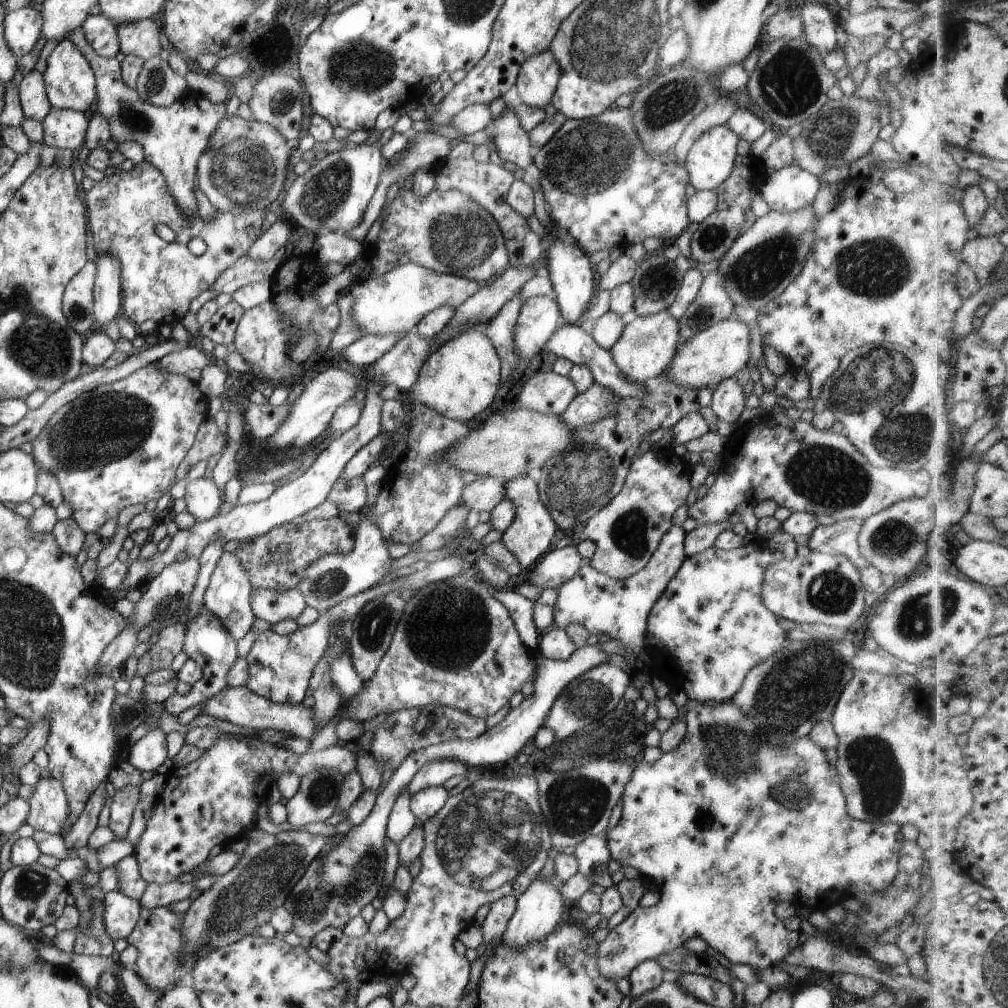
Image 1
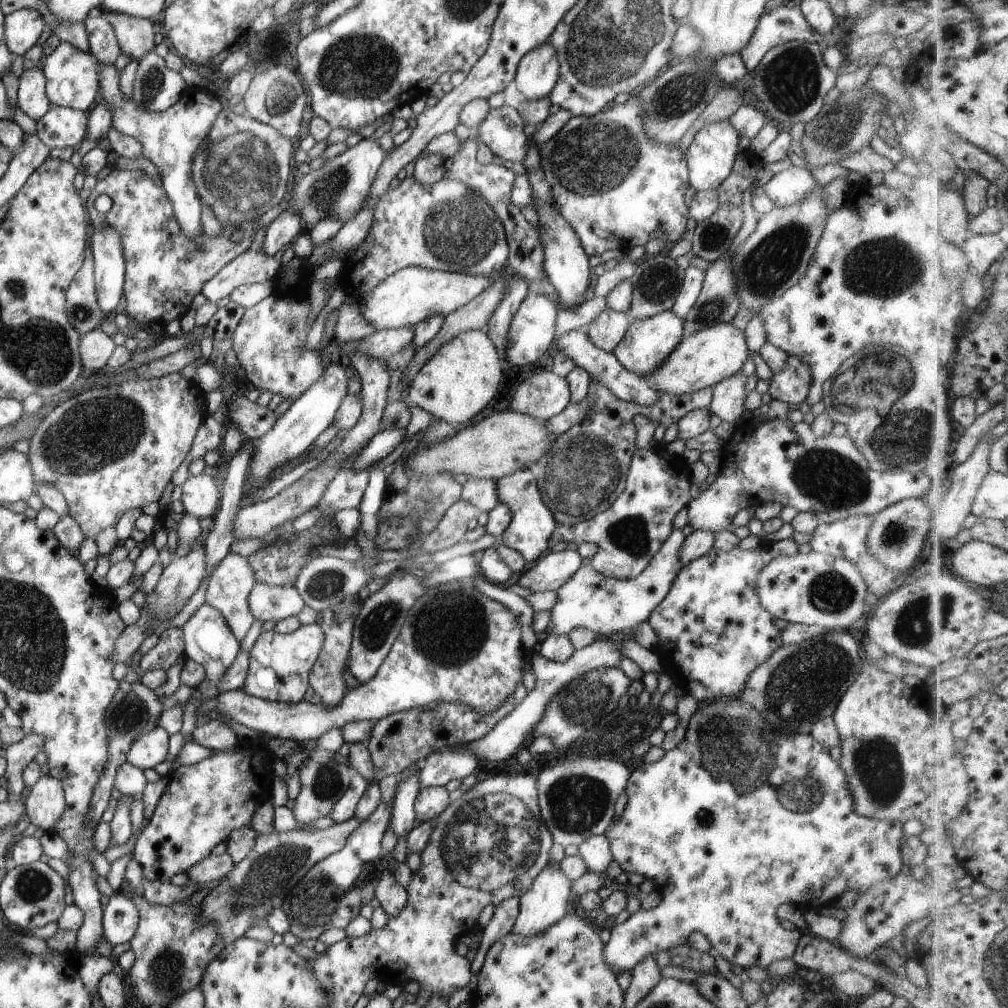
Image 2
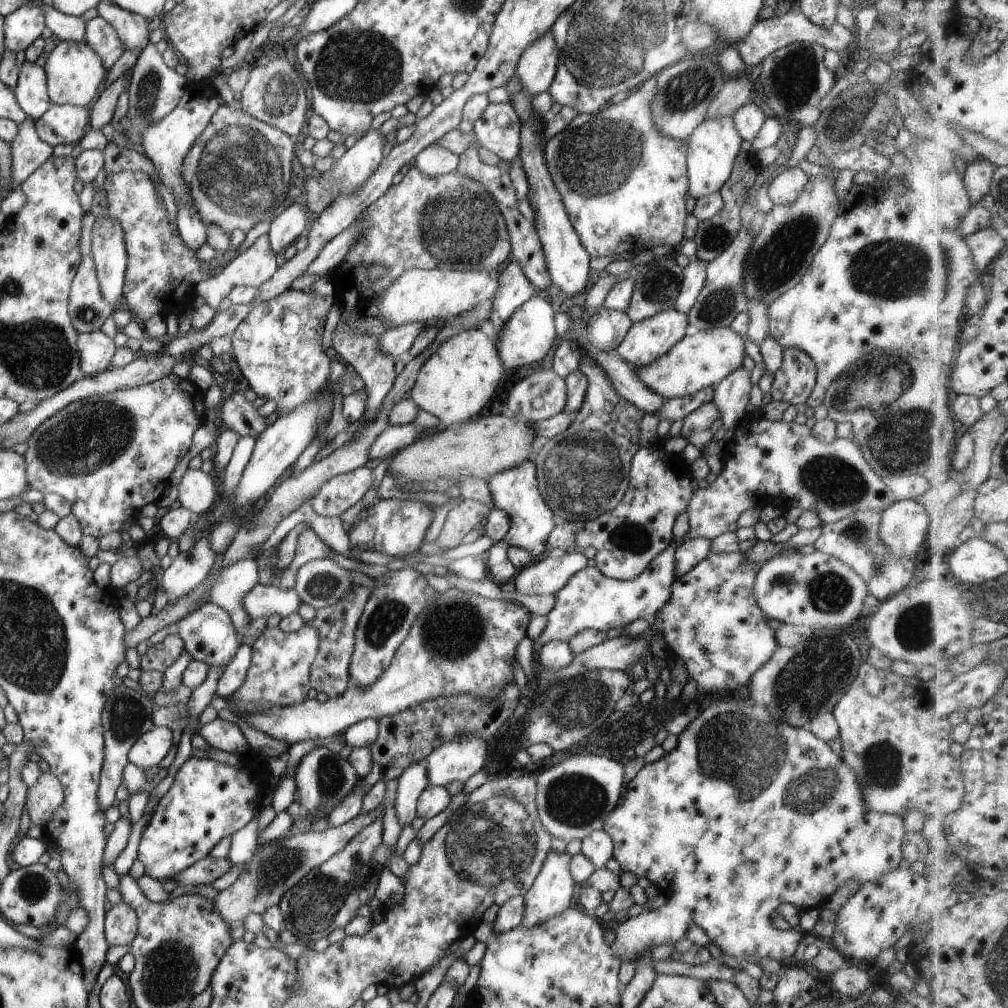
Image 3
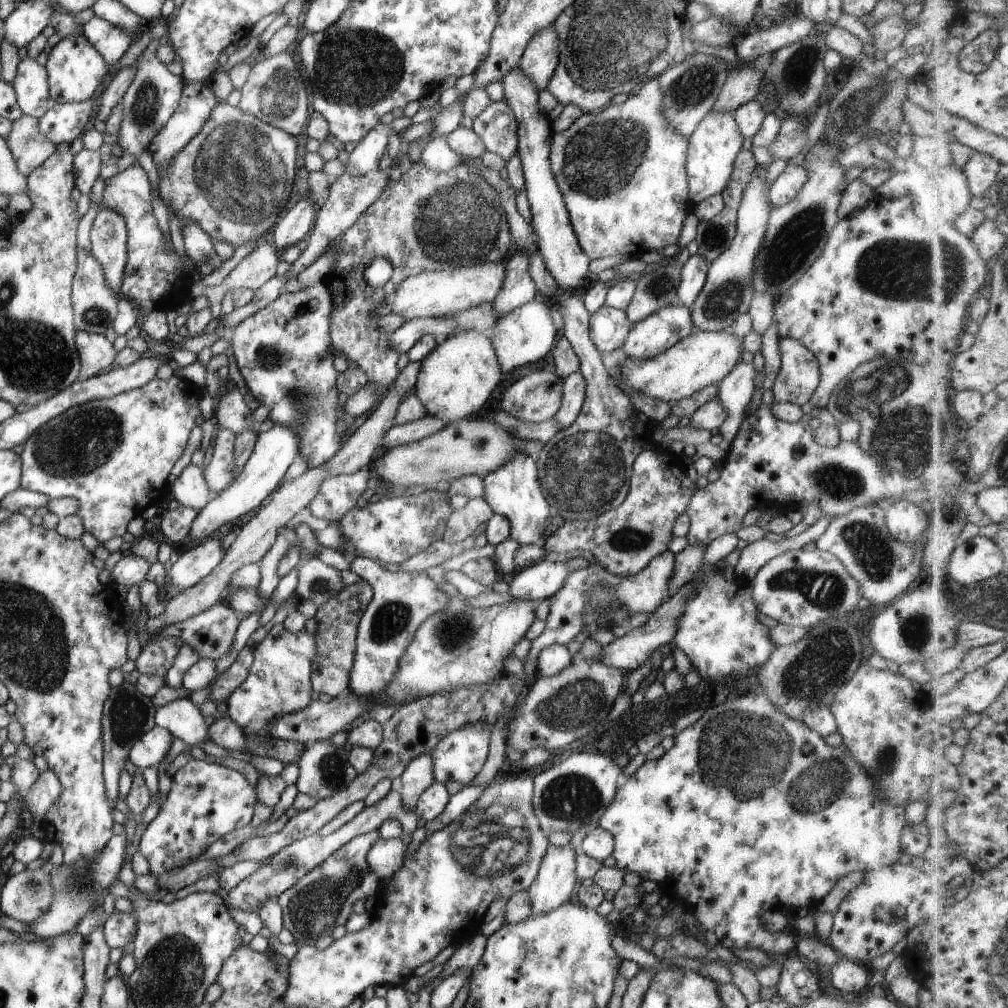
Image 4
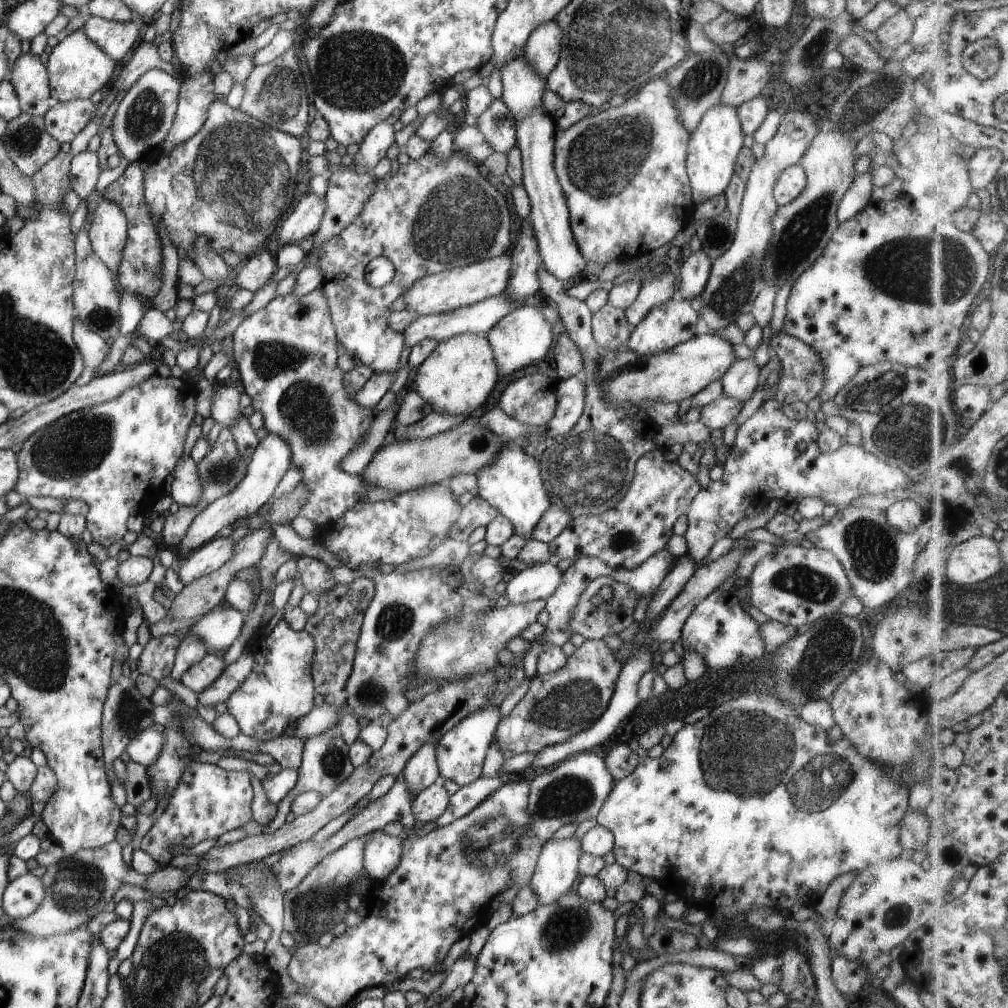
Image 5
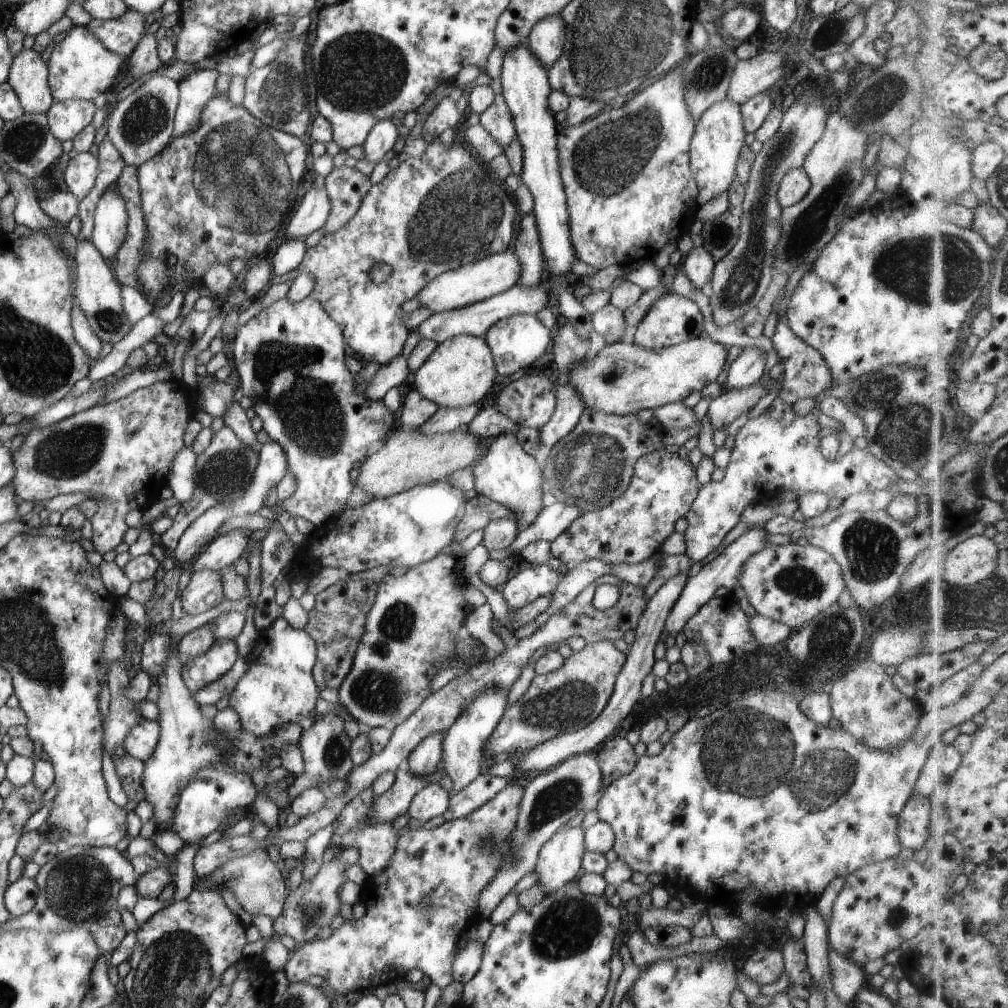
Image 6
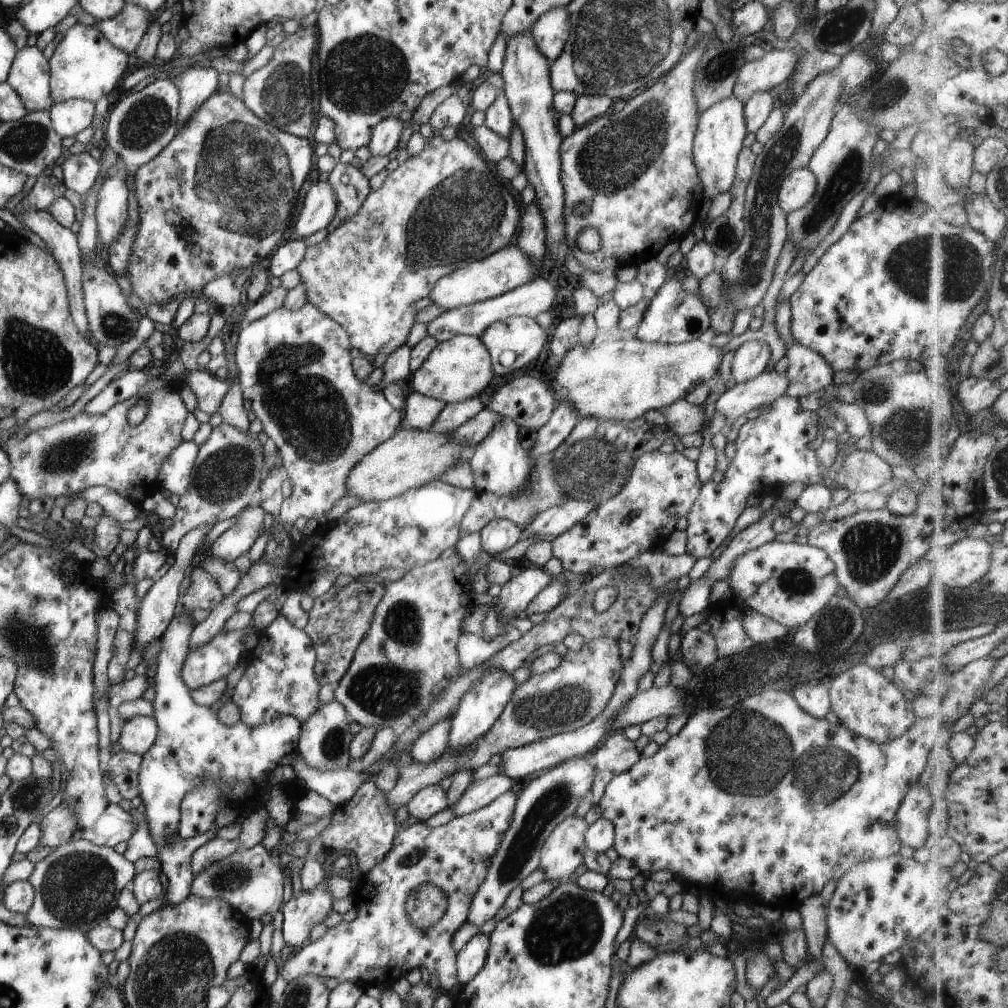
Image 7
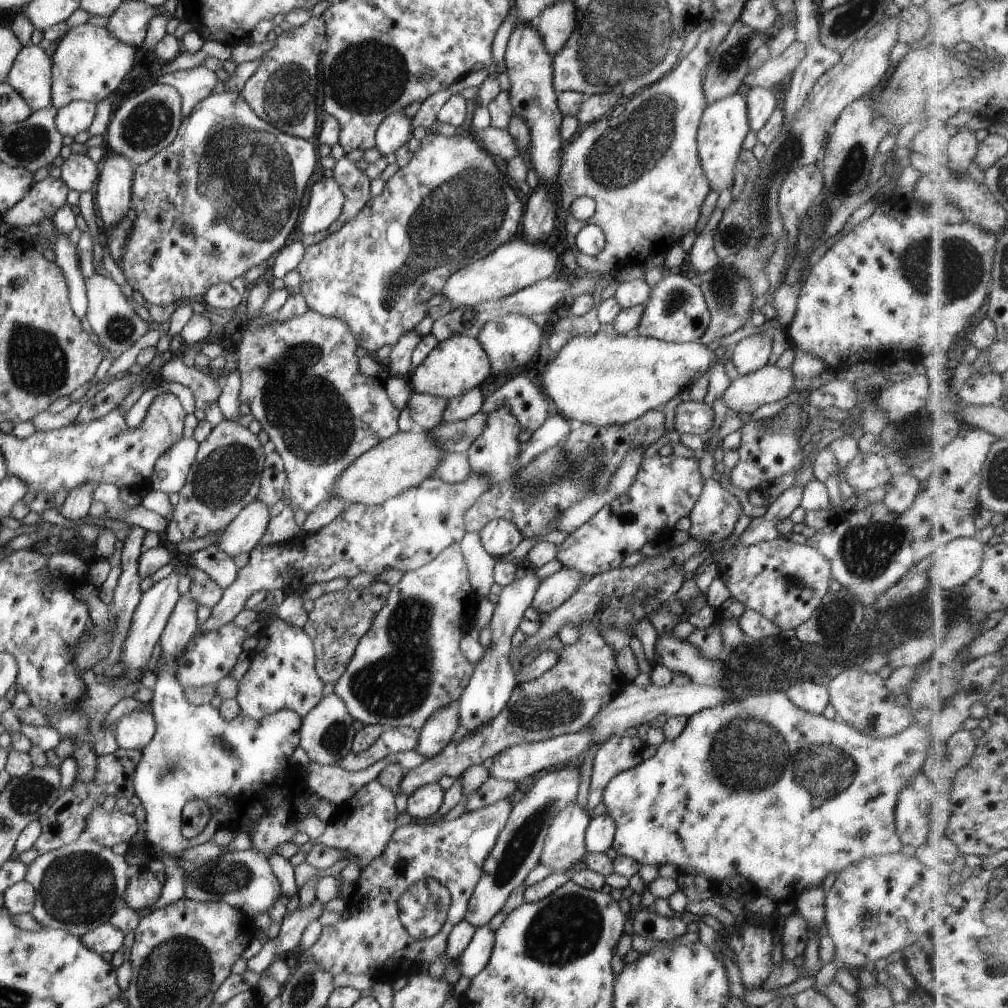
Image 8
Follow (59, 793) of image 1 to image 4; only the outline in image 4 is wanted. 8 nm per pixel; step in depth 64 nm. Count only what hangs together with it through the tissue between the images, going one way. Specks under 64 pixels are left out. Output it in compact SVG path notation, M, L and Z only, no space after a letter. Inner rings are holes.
M47 769L39 772L37 780L26 790L22 799L25 801L25 806L27 806L31 816L41 821L45 810L55 803L59 792L61 792L59 779L51 770Z

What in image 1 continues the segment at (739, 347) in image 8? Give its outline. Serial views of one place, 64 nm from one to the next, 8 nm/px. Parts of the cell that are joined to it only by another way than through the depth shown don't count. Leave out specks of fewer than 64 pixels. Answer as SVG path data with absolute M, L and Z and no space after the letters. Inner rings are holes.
M735 376L721 380L712 392L711 410L719 421L734 424L744 407L743 392Z

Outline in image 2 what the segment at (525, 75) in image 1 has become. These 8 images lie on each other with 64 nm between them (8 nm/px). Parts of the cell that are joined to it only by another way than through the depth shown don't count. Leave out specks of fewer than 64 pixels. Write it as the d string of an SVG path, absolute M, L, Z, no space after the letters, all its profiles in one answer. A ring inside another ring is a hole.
M548 40L520 59L514 75L517 90L528 102L548 97L557 78L558 61Z

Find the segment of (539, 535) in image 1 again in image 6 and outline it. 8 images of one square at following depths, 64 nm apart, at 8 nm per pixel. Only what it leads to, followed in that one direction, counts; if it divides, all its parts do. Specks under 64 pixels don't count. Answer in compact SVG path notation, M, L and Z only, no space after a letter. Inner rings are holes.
M513 433L499 434L490 438L488 452L472 467L474 490L494 504L510 511L510 518L519 529L530 526L544 508L542 497L545 492L542 471L534 458L523 452Z

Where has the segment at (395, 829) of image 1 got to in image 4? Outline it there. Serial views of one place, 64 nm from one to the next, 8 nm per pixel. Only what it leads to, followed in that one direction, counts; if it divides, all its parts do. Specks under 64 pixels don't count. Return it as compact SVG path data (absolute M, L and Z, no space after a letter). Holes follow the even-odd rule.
M424 753L411 760L399 778L401 788L398 788L398 794L403 809L413 812L421 792L424 792L434 782L430 754Z

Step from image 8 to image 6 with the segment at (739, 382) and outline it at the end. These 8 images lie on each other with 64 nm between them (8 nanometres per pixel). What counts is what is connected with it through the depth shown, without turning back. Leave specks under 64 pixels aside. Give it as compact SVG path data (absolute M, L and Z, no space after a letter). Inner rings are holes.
M769 380L764 386L757 382L742 390L724 391L710 402L707 408L706 420L711 429L725 429L741 413L757 410L762 406L765 387L769 388L779 380Z

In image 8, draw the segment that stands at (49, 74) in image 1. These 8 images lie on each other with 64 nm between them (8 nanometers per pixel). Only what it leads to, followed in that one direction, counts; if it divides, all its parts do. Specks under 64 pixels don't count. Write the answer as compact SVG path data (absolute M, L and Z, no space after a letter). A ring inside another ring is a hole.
M90 23L69 28L58 40L57 48L50 58L50 105L55 109L72 101L97 103L121 84L130 73L135 49L119 43L104 27Z

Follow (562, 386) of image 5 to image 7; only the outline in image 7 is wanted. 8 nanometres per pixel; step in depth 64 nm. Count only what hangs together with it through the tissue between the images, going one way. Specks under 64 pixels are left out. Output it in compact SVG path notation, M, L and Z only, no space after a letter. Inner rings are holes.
M559 399L550 418L536 431L537 438L530 452L526 452L531 459L537 454L551 453L569 435L578 424L576 410L567 401Z

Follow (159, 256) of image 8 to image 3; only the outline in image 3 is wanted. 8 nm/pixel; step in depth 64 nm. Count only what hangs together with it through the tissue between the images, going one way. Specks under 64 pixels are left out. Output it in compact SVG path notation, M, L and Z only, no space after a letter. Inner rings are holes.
M221 102L219 109L211 116L210 122L195 143L192 143L183 160L183 179L188 185L203 224L212 223L219 227L223 234L230 236L235 234L235 230L251 230L269 214L279 216L305 193L304 181L307 176L297 158L297 154L303 151L302 144L296 142L295 137L289 137L282 131L249 117L241 110L233 110Z

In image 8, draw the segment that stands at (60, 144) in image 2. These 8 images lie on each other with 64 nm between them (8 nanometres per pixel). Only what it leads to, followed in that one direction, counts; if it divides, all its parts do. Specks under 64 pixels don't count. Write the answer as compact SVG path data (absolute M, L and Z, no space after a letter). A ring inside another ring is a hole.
M72 101L56 109L55 128L62 136L75 136L87 130L95 114L96 104L88 101Z

